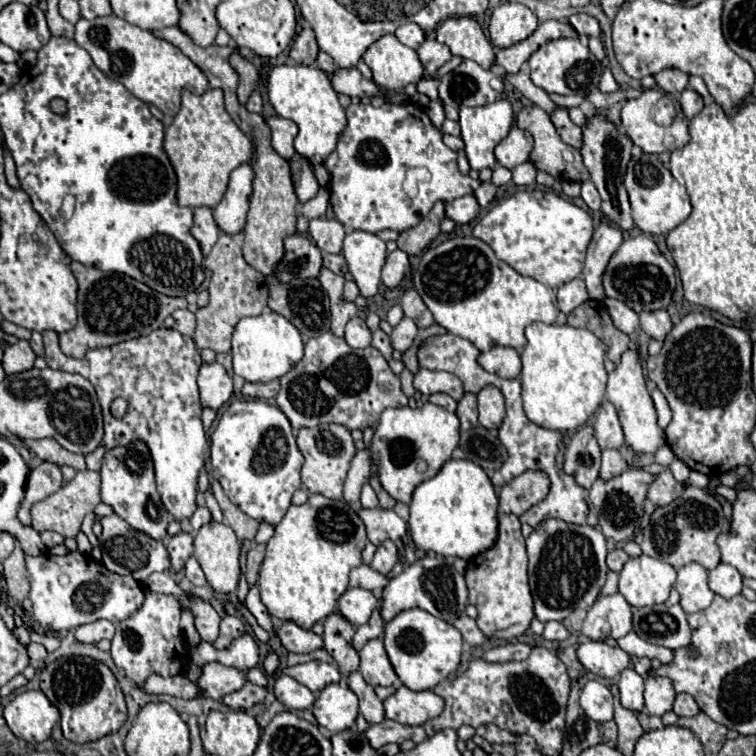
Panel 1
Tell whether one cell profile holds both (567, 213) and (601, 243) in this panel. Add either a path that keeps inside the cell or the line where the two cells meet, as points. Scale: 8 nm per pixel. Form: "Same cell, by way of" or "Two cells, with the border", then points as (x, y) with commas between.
Two cells, with the border (582, 277), (588, 245), (589, 242), (592, 240), (595, 225)

